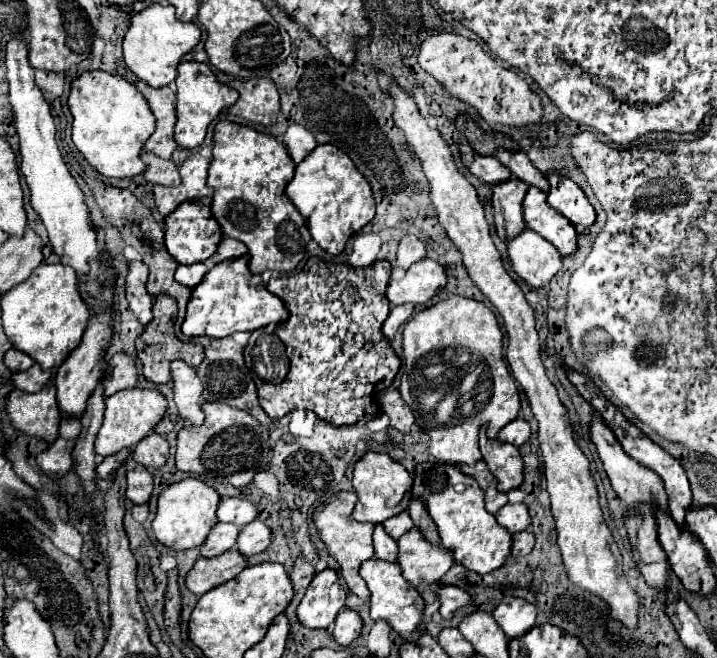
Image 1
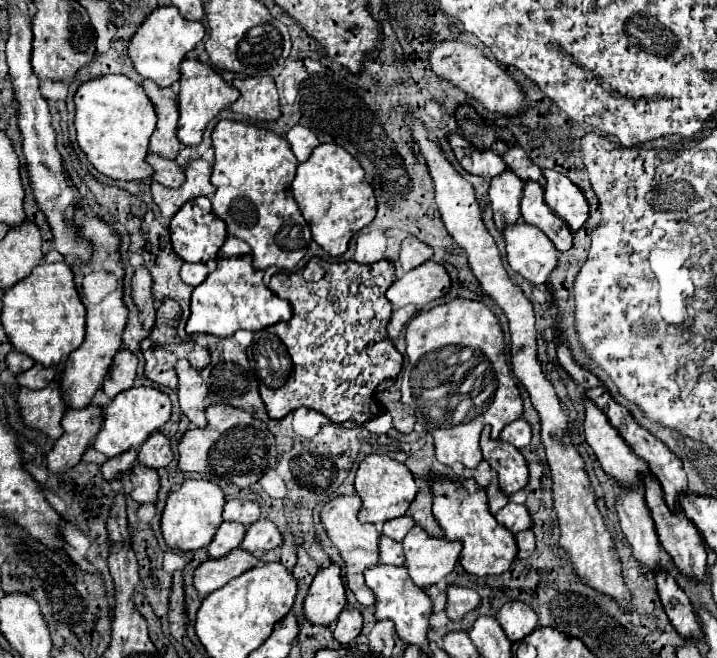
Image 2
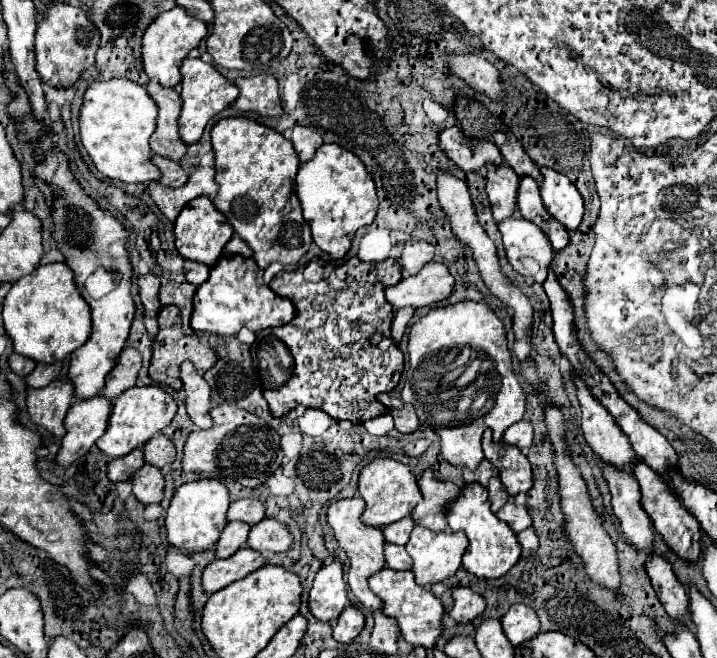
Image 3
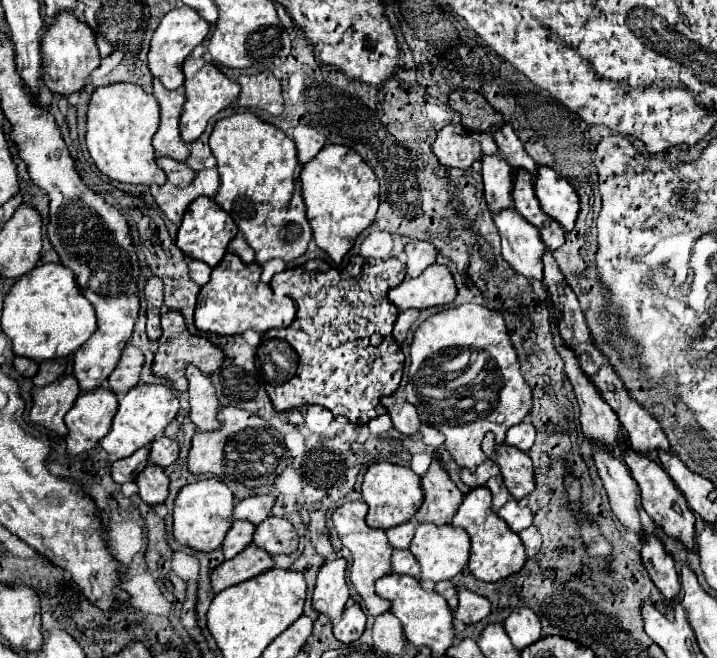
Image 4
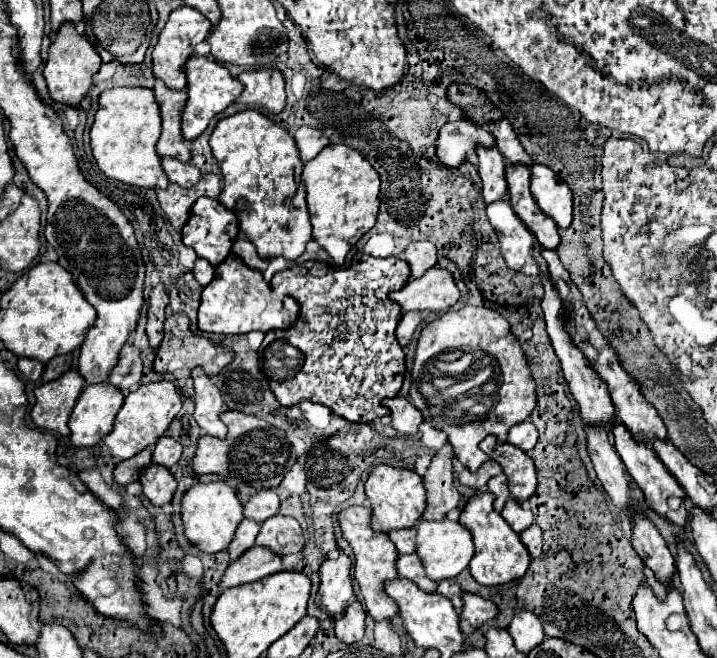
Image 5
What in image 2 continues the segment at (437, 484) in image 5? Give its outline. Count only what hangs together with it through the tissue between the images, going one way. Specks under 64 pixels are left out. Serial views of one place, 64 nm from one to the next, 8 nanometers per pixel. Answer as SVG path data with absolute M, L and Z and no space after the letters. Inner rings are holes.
M420 482L420 492L412 502L408 516L412 516L414 522L422 526L430 536L444 536L440 524L432 516L432 488L428 488L428 482Z

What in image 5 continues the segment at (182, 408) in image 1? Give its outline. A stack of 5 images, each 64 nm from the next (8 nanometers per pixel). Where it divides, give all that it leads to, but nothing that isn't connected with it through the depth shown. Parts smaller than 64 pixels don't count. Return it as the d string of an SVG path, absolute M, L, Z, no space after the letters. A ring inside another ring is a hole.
M194 368L192 378L194 378L194 388L196 388L196 394L192 396L192 400L196 404L194 420L200 424L204 434L224 438L226 436L226 426L220 420L220 414L224 410L222 408L224 400L222 400L220 390L212 382L212 378L206 376L206 372L202 368Z

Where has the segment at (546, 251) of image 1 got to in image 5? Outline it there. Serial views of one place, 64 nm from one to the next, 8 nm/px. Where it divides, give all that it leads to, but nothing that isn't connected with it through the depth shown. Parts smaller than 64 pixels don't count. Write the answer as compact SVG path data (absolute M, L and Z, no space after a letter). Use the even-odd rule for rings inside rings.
M508 198L498 200L496 204L486 204L486 216L498 232L506 264L522 274L540 274L532 250L536 238L514 214L514 210L508 204Z

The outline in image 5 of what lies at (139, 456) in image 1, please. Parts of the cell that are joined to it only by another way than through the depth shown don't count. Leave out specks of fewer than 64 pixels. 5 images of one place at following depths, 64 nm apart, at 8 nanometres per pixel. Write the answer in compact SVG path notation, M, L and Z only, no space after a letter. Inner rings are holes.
M164 436L158 440L158 444L152 452L152 462L172 468L180 460L180 456L182 456L182 444L170 436Z

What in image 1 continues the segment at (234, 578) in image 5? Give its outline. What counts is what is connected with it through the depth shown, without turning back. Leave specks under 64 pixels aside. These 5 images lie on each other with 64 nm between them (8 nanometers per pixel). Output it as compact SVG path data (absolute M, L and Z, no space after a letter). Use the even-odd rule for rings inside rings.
M234 548L216 556L216 558L198 558L194 568L188 572L186 586L196 596L202 596L208 590L216 588L218 584L224 584L224 582L232 580L246 566L248 566L246 556L242 556Z

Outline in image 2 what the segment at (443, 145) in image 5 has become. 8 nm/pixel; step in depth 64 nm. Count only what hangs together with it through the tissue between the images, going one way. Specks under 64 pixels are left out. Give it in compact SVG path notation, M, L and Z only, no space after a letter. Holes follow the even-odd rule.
M456 130L446 134L456 160L460 162L460 166L476 176L484 176L484 178L494 178L498 174L502 174L506 170L504 160L494 152L494 150L478 150L474 148L466 138L462 138Z

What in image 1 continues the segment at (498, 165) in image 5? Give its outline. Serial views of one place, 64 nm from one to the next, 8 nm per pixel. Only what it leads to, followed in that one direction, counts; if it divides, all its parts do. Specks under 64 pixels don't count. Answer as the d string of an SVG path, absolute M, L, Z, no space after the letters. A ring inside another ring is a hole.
M516 176L492 186L492 208L494 208L494 222L496 232L502 240L518 236L526 224L522 216L522 200L526 196L528 186Z

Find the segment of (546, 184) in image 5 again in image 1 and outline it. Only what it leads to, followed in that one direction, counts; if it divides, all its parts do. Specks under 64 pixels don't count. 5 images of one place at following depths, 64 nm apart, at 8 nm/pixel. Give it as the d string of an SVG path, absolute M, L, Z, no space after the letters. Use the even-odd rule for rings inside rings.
M548 174L548 182L550 182L548 204L564 218L568 218L576 232L582 232L590 224L594 224L596 212L578 184L560 174Z

